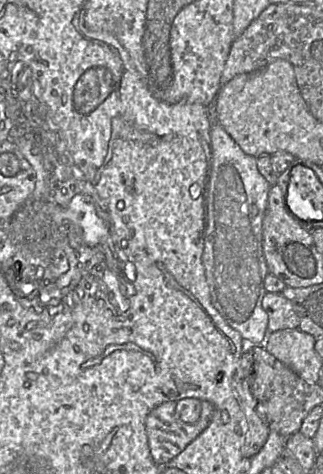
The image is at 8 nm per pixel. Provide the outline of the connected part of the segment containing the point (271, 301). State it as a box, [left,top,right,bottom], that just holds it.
[262,292,299,333]

